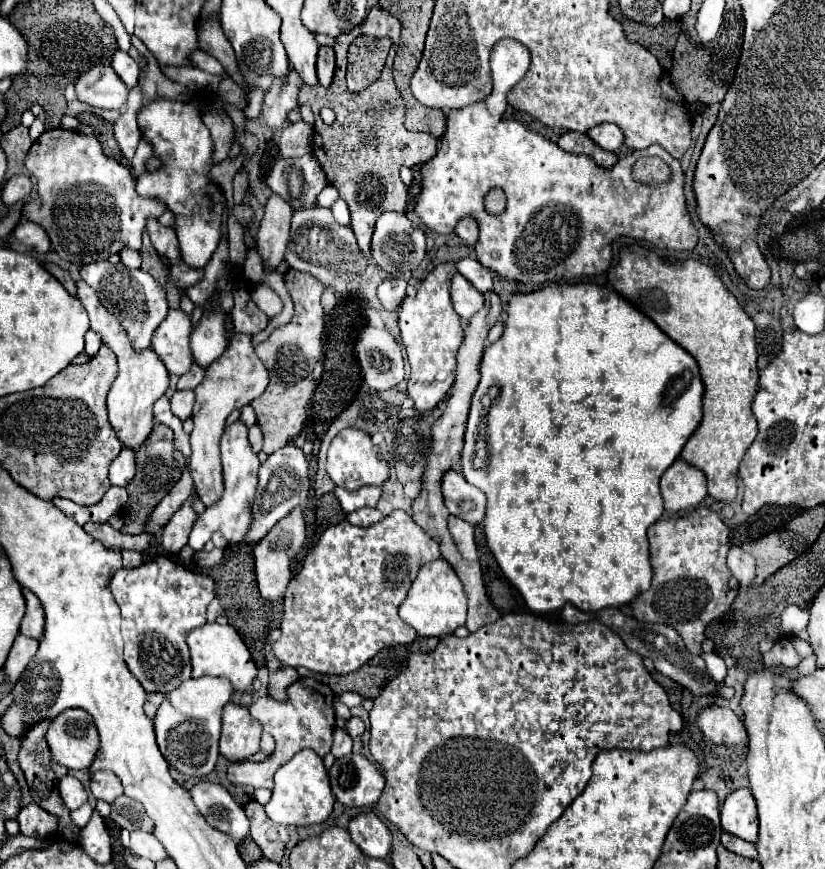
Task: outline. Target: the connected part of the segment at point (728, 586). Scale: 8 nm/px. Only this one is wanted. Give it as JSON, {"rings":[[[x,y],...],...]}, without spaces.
{"rings":[[[706,507],[696,509],[688,517],[670,517],[656,521],[648,529],[652,583],[650,589],[630,601],[632,615],[638,621],[656,621],[670,625],[682,637],[686,649],[700,655],[700,645],[706,639],[706,625],[722,617],[736,593],[738,583],[726,567],[730,529],[726,523]]]}

